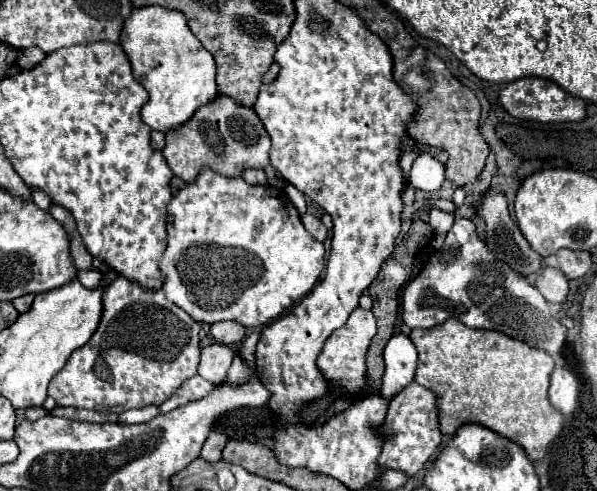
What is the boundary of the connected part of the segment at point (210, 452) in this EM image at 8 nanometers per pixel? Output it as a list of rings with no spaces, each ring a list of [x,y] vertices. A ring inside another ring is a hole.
[[[212,431],[208,435],[202,451],[200,451],[200,457],[206,459],[206,461],[210,461],[210,463],[218,463],[222,459],[222,449],[226,447],[226,441],[228,441],[226,435],[222,435],[218,431]]]

